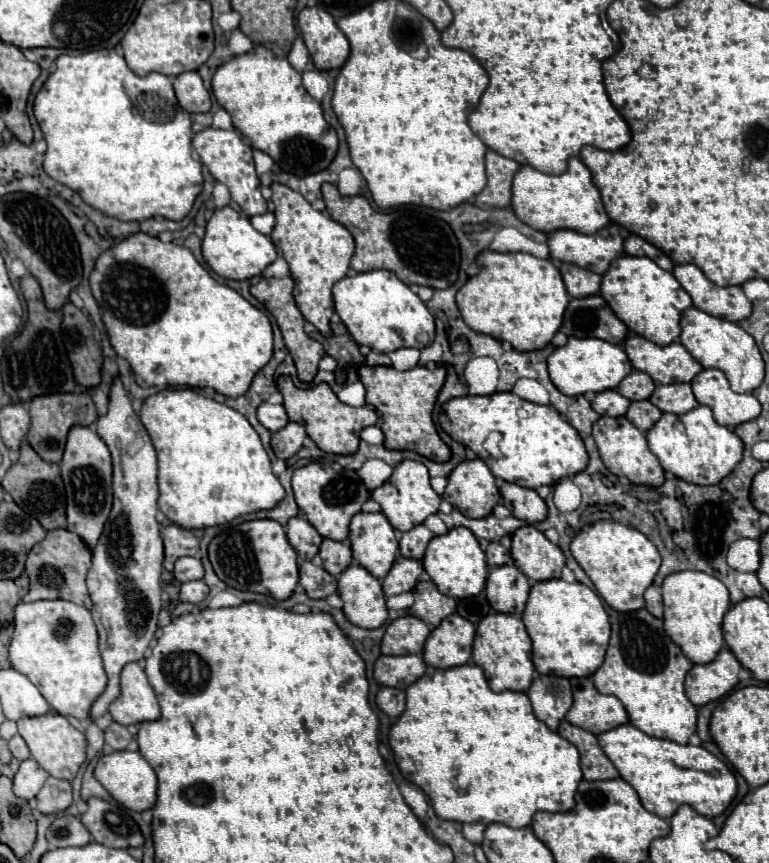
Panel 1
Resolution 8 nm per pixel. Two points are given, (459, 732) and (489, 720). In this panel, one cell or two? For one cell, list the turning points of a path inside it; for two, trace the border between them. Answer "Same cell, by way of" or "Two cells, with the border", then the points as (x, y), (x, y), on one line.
Same cell, by way of (474, 724)

